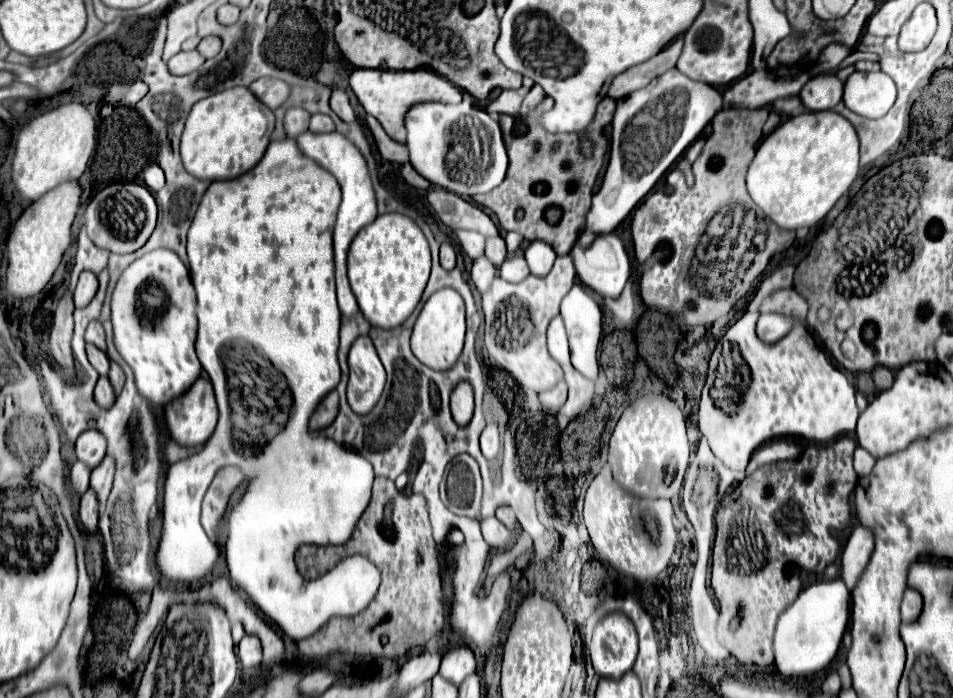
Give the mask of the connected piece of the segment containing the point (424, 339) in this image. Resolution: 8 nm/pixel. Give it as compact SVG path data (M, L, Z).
M441 288L425 302L413 326L411 350L425 366L433 370L449 370L463 350L463 338L465 338L465 304L461 300L461 294L453 288Z

